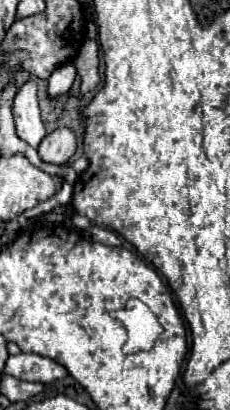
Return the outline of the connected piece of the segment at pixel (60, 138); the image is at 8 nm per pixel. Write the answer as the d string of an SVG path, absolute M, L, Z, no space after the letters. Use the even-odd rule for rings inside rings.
M59 127L57 131L53 131L51 135L47 135L41 143L39 143L39 157L45 163L53 163L53 165L63 165L73 153L75 153L77 141L75 141L75 133L67 127Z

